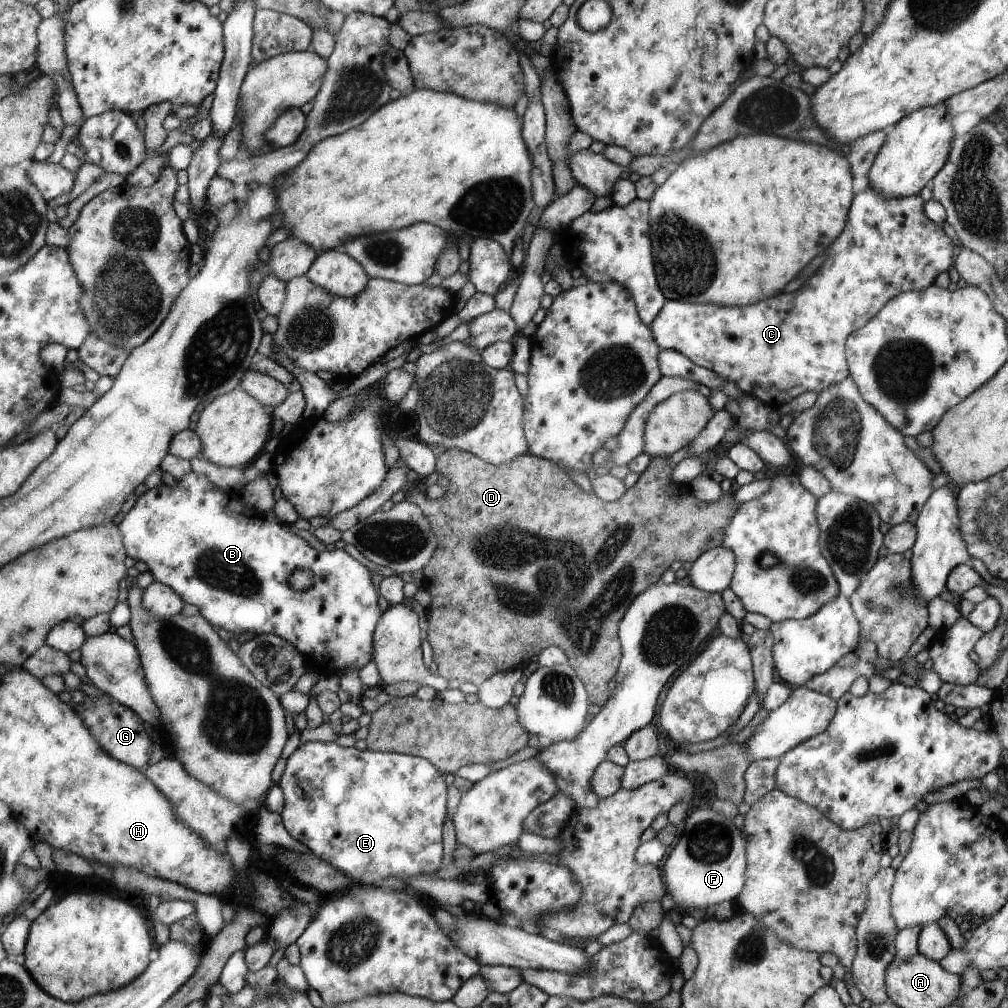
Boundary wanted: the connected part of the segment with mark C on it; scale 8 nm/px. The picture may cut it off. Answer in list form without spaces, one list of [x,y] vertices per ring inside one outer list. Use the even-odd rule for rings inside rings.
[[[869,184],[865,191],[860,192],[857,198],[854,198],[853,209],[849,213],[849,222],[846,222],[846,229],[842,230],[842,235],[830,246],[830,250],[826,250],[825,260],[822,265],[816,270],[813,276],[806,278],[802,286],[796,292],[790,294],[778,294],[778,296],[770,299],[756,302],[751,306],[723,306],[709,303],[690,303],[684,300],[667,300],[664,309],[658,314],[657,319],[652,323],[654,339],[657,340],[658,346],[661,349],[676,350],[682,352],[684,356],[688,356],[698,367],[705,370],[716,372],[722,378],[730,380],[738,386],[739,390],[745,395],[751,395],[757,401],[764,403],[768,409],[779,409],[783,405],[791,402],[794,398],[807,392],[820,393],[830,386],[840,384],[849,377],[848,356],[845,352],[845,346],[848,344],[848,339],[856,333],[862,326],[865,326],[873,320],[880,311],[895,297],[906,291],[924,290],[934,284],[934,276],[938,276],[944,270],[950,270],[952,264],[952,240],[948,238],[948,234],[942,230],[942,224],[932,224],[932,220],[924,214],[924,200],[920,194],[913,196],[896,196],[896,198],[886,198],[880,190],[874,190],[872,184]]]

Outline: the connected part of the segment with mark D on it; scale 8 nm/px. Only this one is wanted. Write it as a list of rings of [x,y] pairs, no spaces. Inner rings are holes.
[[[443,449],[438,451],[437,458],[438,472],[450,479],[450,486],[448,486],[448,490],[446,489],[446,496],[442,496],[442,498],[438,499],[428,499],[424,490],[419,486],[419,484],[410,485],[407,483],[406,486],[404,486],[404,496],[406,501],[416,504],[416,506],[418,506],[418,508],[420,508],[424,514],[426,514],[428,522],[432,524],[432,530],[434,530],[434,534],[438,536],[438,546],[436,546],[436,550],[434,550],[434,556],[432,556],[430,562],[428,562],[428,564],[422,568],[422,571],[424,571],[424,577],[421,587],[428,591],[432,596],[431,609],[428,611],[428,622],[430,625],[428,628],[427,640],[432,646],[433,661],[438,665],[438,675],[440,677],[447,679],[448,681],[458,680],[461,683],[472,683],[478,687],[480,687],[485,681],[489,680],[499,671],[513,669],[523,670],[524,666],[535,660],[542,650],[554,645],[555,647],[560,648],[566,654],[569,664],[574,668],[574,671],[577,672],[577,675],[580,676],[582,683],[585,684],[585,687],[588,688],[590,704],[598,705],[600,707],[606,705],[606,702],[610,699],[610,688],[608,688],[608,682],[610,682],[610,680],[612,680],[612,676],[618,672],[618,662],[621,662],[622,650],[620,640],[620,623],[624,620],[625,615],[628,613],[629,607],[633,605],[634,598],[637,598],[638,594],[645,593],[647,589],[650,589],[650,586],[659,583],[661,581],[662,574],[668,570],[668,566],[670,566],[672,562],[680,561],[684,563],[689,561],[694,563],[708,550],[721,546],[721,543],[724,541],[726,526],[730,525],[730,522],[733,521],[734,514],[737,514],[737,511],[740,509],[738,502],[732,498],[732,491],[725,493],[724,496],[722,496],[720,500],[716,500],[716,502],[700,502],[698,498],[694,497],[692,488],[690,486],[684,486],[682,484],[678,485],[677,483],[673,482],[673,468],[670,466],[670,464],[668,464],[667,457],[651,458],[648,468],[642,472],[638,482],[636,482],[632,488],[628,488],[628,490],[626,490],[626,492],[624,492],[624,494],[622,494],[618,500],[614,500],[613,502],[604,502],[604,500],[598,498],[598,496],[594,493],[584,491],[576,482],[574,482],[572,478],[570,478],[569,475],[565,473],[564,469],[558,466],[557,463],[549,462],[548,460],[544,460],[544,458],[539,458],[530,455],[529,453],[522,454],[520,458],[514,458],[512,462],[506,462],[506,464],[502,466],[494,466],[492,464],[483,462],[480,458],[477,458],[476,455],[456,449]],[[540,576],[556,576],[556,578],[554,578],[554,580],[556,580],[556,584],[554,584],[554,590],[550,590],[550,586],[548,586],[548,584],[546,584],[546,586],[542,586],[542,582],[540,582]]]

